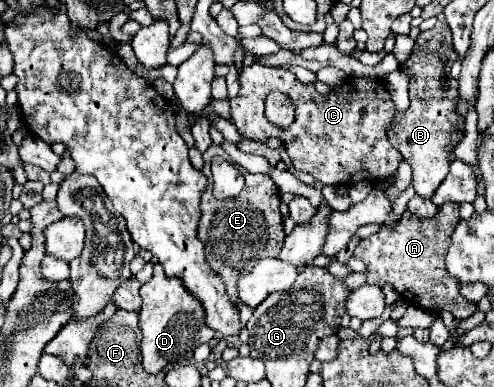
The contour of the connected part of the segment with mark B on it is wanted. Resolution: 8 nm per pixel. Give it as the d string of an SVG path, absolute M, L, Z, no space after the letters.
M436 23L430 31L422 31L414 43L414 51L408 61L400 67L410 77L410 105L402 119L394 119L388 127L388 141L402 153L412 167L412 187L422 199L430 199L444 177L452 161L452 131L464 129L464 119L456 115L458 81L448 79L452 63L458 53L452 47L452 33L448 23Z

